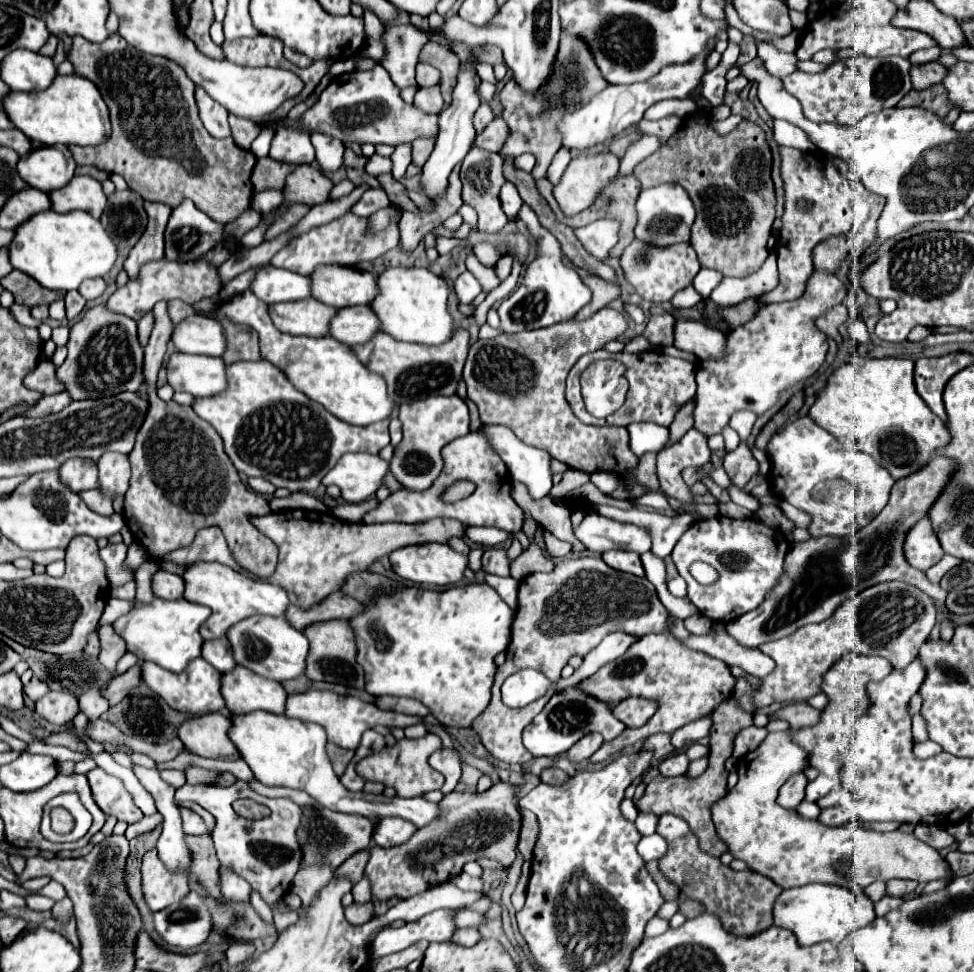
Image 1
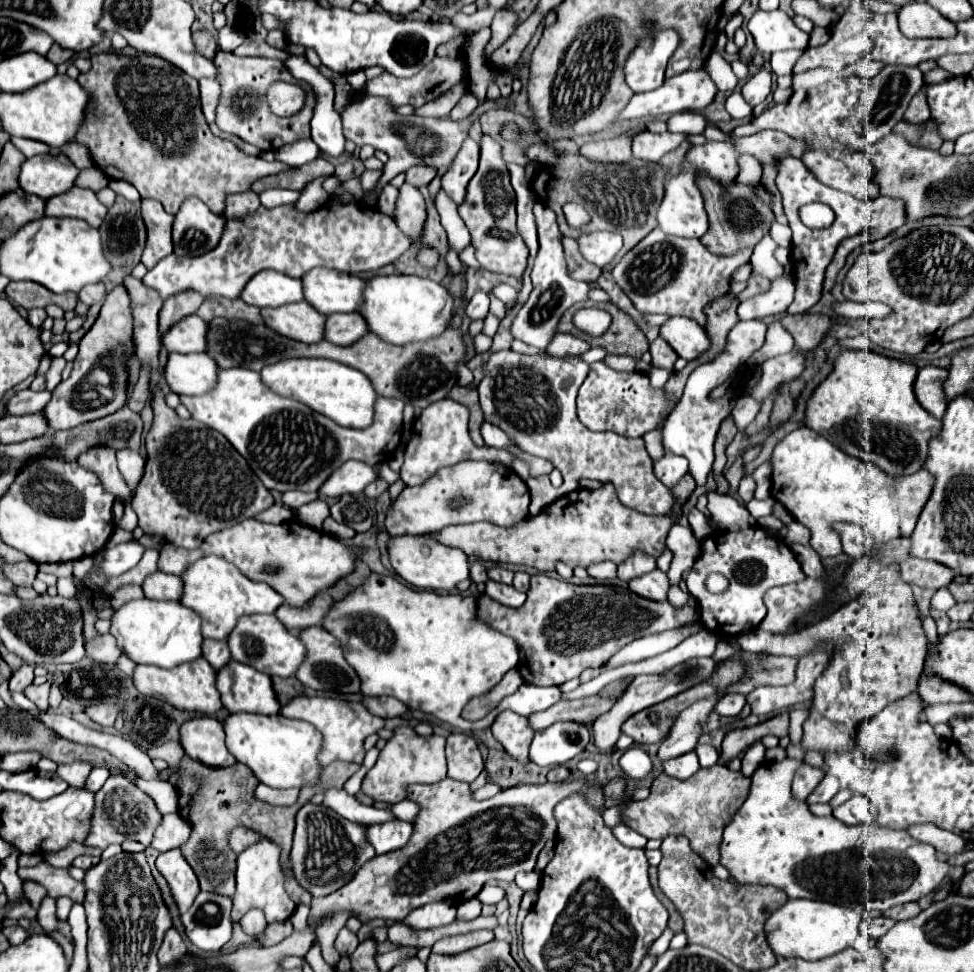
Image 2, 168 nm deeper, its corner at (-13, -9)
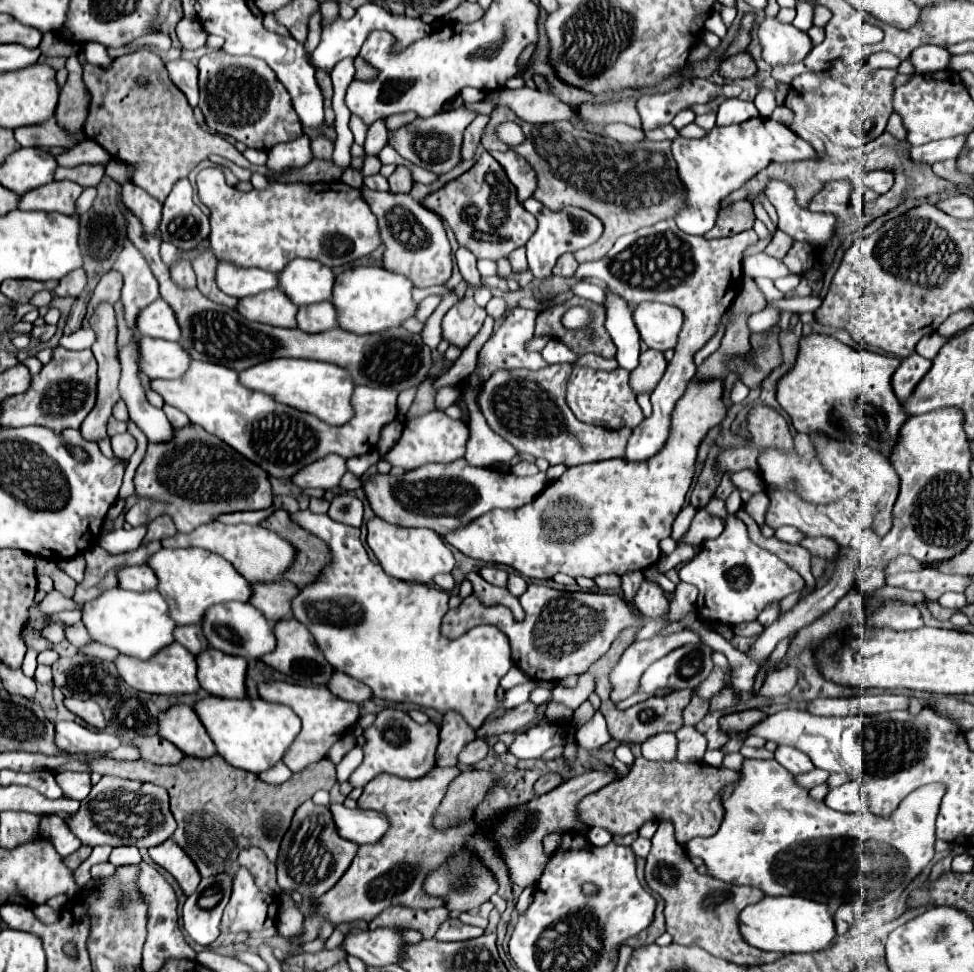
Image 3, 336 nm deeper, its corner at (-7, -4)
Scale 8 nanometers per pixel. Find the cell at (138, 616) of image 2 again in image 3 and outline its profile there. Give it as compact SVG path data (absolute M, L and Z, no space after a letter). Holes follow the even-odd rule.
M115 587L115 591L105 591L99 599L87 601L83 607L83 625L93 641L115 647L119 653L137 659L151 659L161 649L175 643L173 631L177 627L171 619L169 605L159 591L131 593L121 587Z

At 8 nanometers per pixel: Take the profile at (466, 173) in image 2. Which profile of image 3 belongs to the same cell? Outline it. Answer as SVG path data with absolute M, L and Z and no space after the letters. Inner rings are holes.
M477 115L477 119L465 129L463 147L461 147L461 161L473 159L475 149L477 149L477 145L479 145L479 139L481 139L481 133L483 133L487 121L489 121L489 115Z

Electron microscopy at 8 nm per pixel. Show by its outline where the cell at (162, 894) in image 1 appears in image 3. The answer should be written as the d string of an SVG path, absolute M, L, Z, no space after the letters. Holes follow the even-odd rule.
M167 839L167 843L161 843L159 847L151 847L149 857L175 877L185 895L191 895L199 885L201 877L195 871L195 865L173 839Z

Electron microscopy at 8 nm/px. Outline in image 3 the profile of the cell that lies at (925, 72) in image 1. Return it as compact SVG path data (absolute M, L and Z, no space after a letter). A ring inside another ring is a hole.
M893 113L889 117L889 123L887 123L887 131L891 131L891 135L895 135L897 139L905 139L907 131L905 131L905 125L903 125L903 117Z

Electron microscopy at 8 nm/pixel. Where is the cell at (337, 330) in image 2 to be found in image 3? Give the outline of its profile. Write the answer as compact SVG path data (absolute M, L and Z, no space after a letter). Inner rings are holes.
M331 301L299 307L297 323L299 323L299 329L305 333L323 333L323 331L341 327L339 313Z

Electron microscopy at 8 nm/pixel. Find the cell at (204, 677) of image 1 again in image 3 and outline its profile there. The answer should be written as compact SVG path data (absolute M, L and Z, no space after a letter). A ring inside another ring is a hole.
M173 643L171 647L167 647L167 651L161 651L159 655L155 655L155 659L149 659L149 661L139 661L135 657L119 655L115 659L115 665L123 681L135 687L137 691L157 693L157 695L179 695L179 693L197 693L201 689L197 679L195 655L187 651L181 643Z

